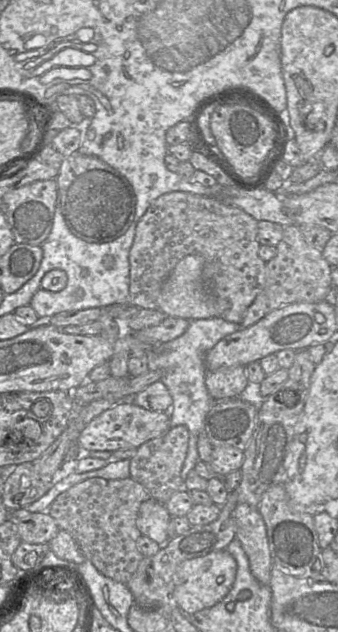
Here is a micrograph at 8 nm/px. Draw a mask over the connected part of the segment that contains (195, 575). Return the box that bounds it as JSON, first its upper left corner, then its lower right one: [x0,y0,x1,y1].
[174,549,237,615]

